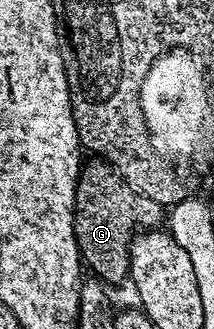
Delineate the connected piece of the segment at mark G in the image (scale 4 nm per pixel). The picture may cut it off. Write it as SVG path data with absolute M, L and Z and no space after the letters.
M93 158L82 167L77 177L77 193L73 207L73 229L77 248L86 269L106 285L117 284L129 275L129 241L131 234L162 227L167 212L162 204L137 192L100 158Z

